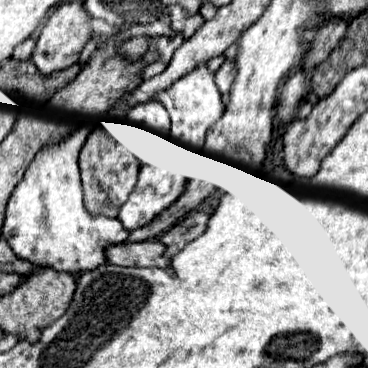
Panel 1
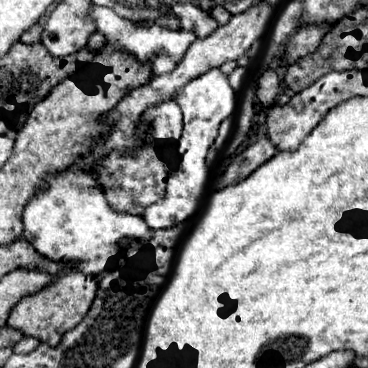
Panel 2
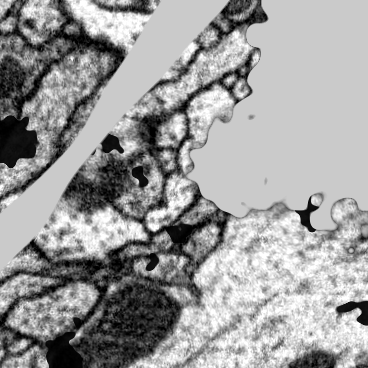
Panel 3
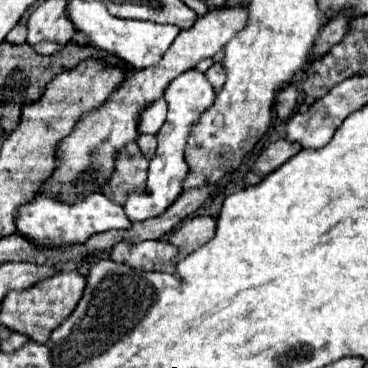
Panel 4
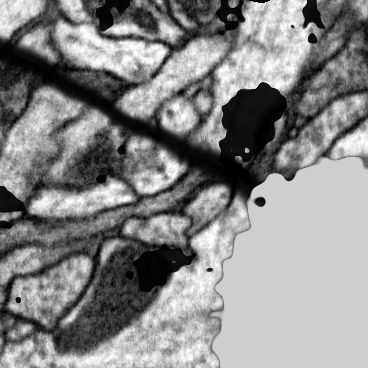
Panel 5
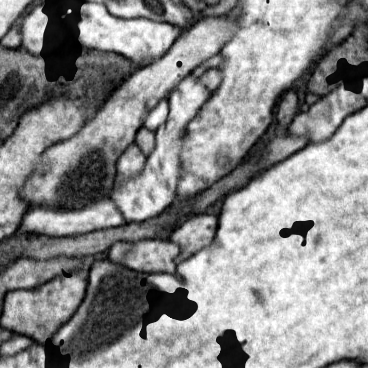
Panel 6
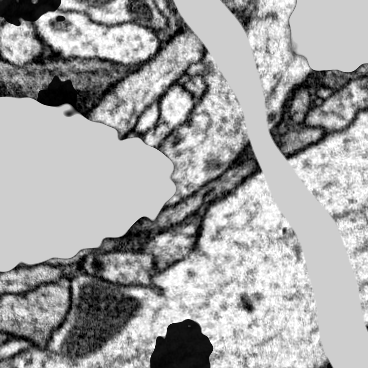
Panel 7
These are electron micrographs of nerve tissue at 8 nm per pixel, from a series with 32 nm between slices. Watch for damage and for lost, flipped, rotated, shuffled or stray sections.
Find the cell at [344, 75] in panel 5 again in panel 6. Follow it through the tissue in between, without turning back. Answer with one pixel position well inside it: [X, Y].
[353, 59]

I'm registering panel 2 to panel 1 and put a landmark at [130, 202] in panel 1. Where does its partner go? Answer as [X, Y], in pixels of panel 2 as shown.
[159, 205]

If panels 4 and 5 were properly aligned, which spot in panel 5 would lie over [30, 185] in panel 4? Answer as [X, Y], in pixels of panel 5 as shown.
[38, 169]

